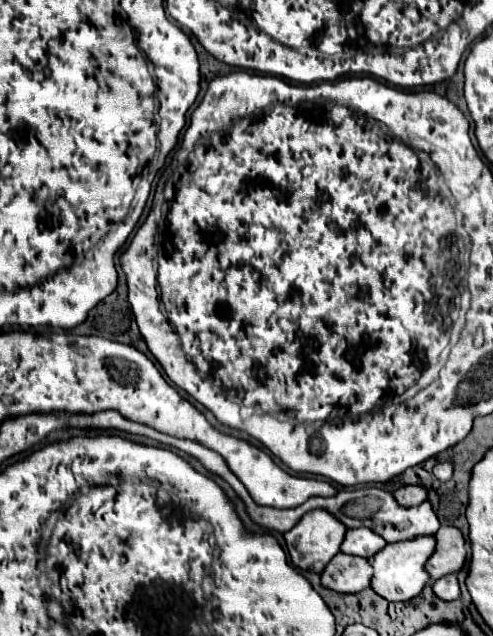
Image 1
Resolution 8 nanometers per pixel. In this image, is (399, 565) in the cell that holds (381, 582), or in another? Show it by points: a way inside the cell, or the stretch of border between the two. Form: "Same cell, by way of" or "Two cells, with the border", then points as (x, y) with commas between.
Same cell, by way of (390, 572)

